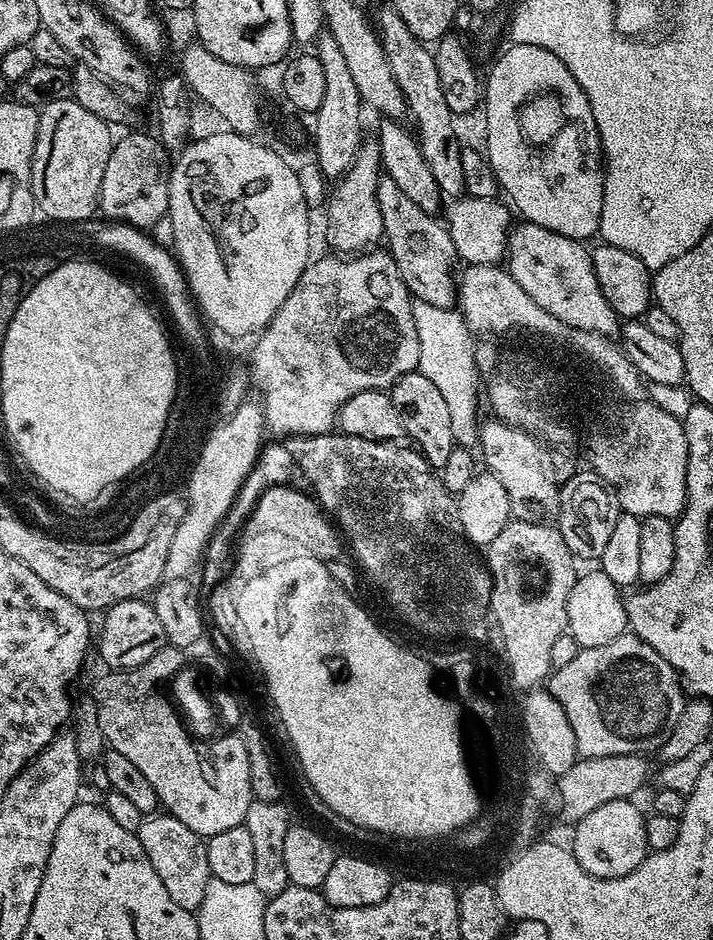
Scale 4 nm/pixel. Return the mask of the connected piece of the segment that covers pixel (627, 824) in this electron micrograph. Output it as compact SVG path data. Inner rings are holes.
M631 799L606 802L597 809L591 810L574 824L576 833L572 836L570 850L577 862L592 876L599 880L622 878L635 870L650 849L646 842L645 813L640 813L638 805Z

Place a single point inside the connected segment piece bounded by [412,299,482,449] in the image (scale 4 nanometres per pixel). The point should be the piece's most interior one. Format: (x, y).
(447, 354)

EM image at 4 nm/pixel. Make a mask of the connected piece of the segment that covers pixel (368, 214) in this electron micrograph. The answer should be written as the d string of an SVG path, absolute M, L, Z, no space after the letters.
M365 139L356 151L351 166L335 181L336 193L328 200L328 229L324 236L329 249L340 254L367 252L385 239L382 215L378 206L378 184L382 175L380 146L375 139Z

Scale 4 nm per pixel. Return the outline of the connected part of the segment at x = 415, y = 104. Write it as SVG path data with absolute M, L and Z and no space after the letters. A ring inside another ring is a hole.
M384 6L380 12L378 23L380 45L388 55L390 70L394 70L394 78L398 78L398 86L405 98L407 111L413 116L418 128L416 136L426 164L438 182L441 193L448 198L455 198L464 192L465 176L462 174L461 145L452 131L452 114L442 92L439 82L438 68L429 45L420 40L406 27L406 22L398 18L398 14L390 7Z

